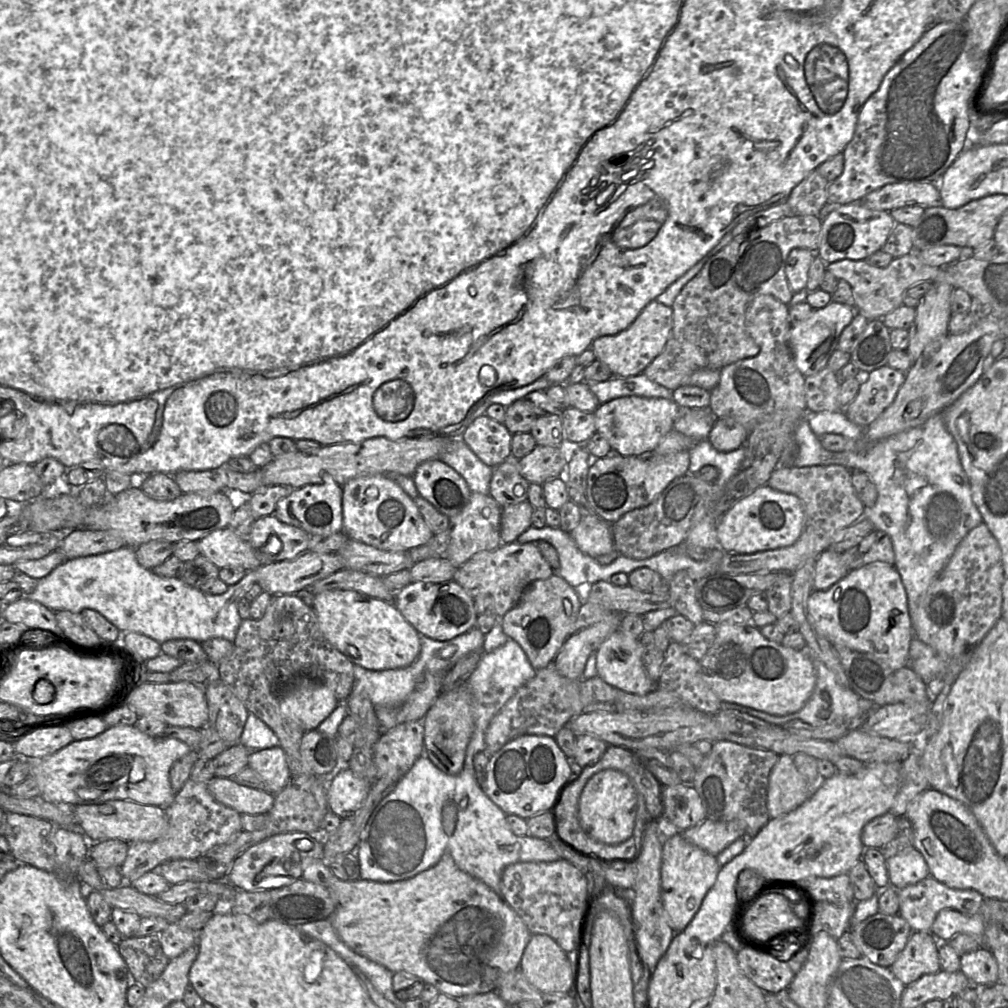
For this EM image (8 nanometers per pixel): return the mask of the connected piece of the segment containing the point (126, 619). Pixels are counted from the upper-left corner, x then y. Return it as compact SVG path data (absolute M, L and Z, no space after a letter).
M125 546L111 552L65 560L49 575L39 579L35 590L24 597L37 601L54 612L80 613L84 609L95 610L119 631L141 633L160 644L173 639L191 639L201 643L210 638L223 638L233 643L242 621L238 613L238 602L254 583L256 573L255 570L250 570L238 583L228 586L223 594L206 594L179 578L161 577L152 570L145 569L137 562L134 548Z

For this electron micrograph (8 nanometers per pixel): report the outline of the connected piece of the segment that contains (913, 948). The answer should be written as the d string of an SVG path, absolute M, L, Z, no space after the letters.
M913 931L889 969L905 986L923 975L939 971L938 944L930 931Z

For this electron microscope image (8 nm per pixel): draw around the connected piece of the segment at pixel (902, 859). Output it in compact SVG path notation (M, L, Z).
M914 847L886 859L889 884L900 890L930 876L929 868Z

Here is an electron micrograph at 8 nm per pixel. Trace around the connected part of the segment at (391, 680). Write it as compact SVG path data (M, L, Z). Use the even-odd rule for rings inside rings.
M419 634L419 639L421 645L419 656L407 667L374 671L354 665L353 692L360 693L362 691L366 693L374 707L385 706L386 708L394 708L400 706L415 689L416 684L421 680L423 672L447 672L449 670L449 660L445 658L450 658L453 655L455 647L444 644L437 648L438 640L431 639L423 634ZM437 653L439 653L439 656L434 657Z

